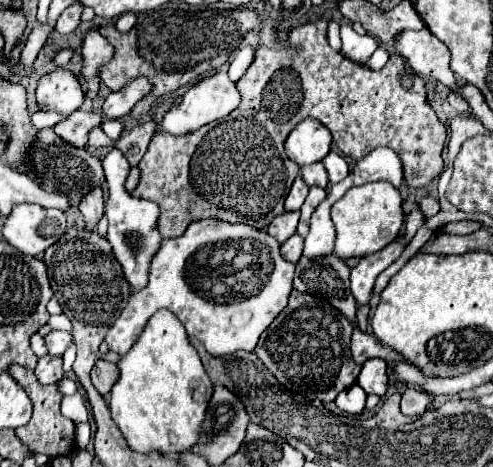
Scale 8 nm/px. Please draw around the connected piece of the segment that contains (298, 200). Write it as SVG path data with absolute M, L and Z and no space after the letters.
M297 176L289 196L285 198L285 210L299 210L301 204L305 202L305 198L307 198L307 190L309 188L305 188L305 182L301 180L301 176Z

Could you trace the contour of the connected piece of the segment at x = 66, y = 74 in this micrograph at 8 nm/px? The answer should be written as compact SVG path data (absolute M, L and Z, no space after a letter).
M55 68L39 80L37 102L41 108L57 110L63 116L69 116L83 104L83 98L79 78L71 70Z

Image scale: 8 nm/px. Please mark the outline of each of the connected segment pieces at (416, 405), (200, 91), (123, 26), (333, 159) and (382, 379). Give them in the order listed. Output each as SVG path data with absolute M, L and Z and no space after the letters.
M405 390L401 398L401 412L405 416L419 416L431 406L431 396L419 390Z
M217 72L217 74L209 76L209 78L199 80L197 84L193 84L193 86L185 92L183 102L181 102L177 108L173 108L173 110L165 116L165 120L161 122L161 130L173 132L173 134L177 134L177 136L179 136L179 134L189 134L189 132L193 132L193 130L197 130L197 128L201 128L201 126L205 126L205 124L209 124L209 122L215 122L215 120L225 118L227 114L231 114L231 112L239 106L239 102L241 102L241 94L237 92L235 82L229 80L227 72Z
M127 12L127 14L119 16L119 20L117 20L115 26L117 26L119 32L129 32L135 26L135 22L137 22L137 16L133 12Z
M329 152L329 154L321 160L321 164L323 164L325 170L327 170L329 184L337 184L337 182L341 182L341 180L349 174L349 166L347 166L345 158L339 156L337 152Z
M367 360L363 364L363 370L359 374L357 384L367 392L367 394L377 394L383 398L387 394L389 378L387 378L387 362L385 360Z

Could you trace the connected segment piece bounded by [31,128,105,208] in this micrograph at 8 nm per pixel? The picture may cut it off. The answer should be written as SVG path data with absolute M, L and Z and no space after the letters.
M45 128L39 132L37 144L33 146L33 160L31 160L31 168L43 178L43 188L51 190L51 192L65 192L69 194L73 208L79 206L81 196L85 196L85 192L89 192L89 188L101 186L103 184L103 166L101 160L91 156L87 150L79 150L73 148L69 144L65 144L51 128Z

